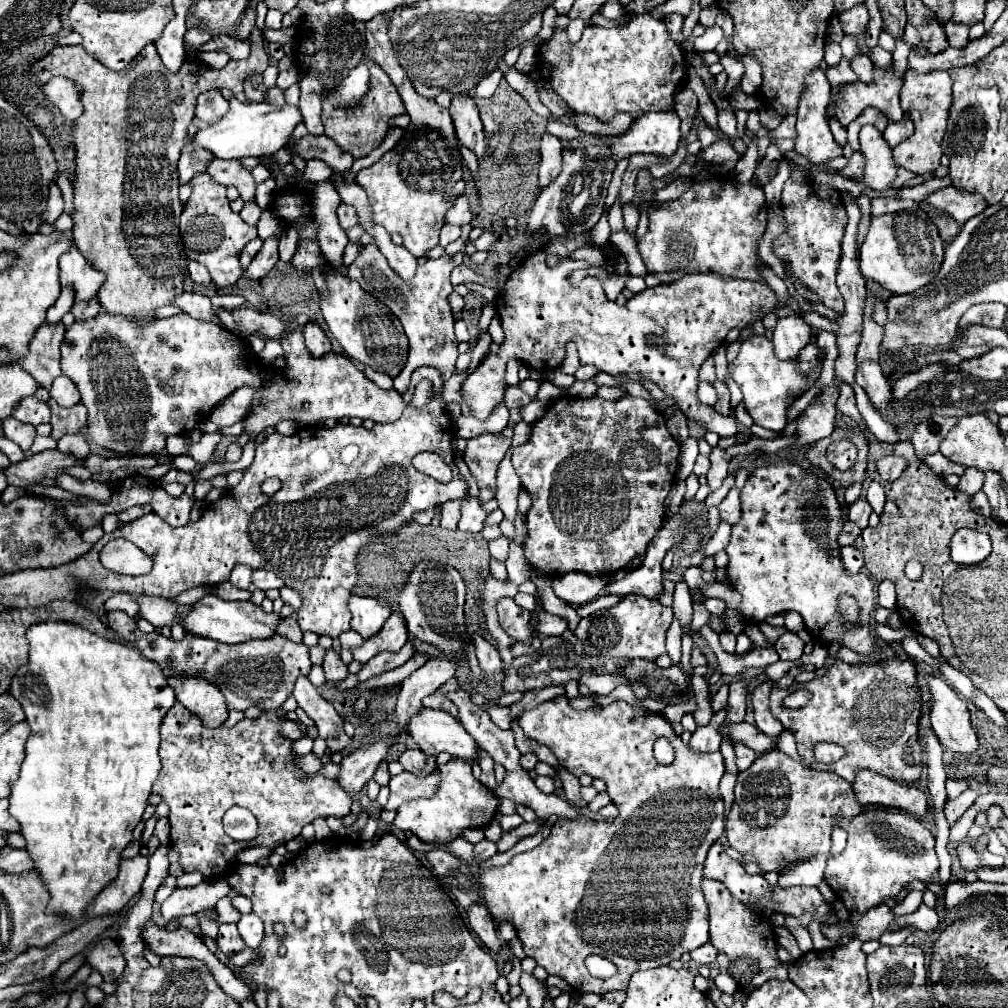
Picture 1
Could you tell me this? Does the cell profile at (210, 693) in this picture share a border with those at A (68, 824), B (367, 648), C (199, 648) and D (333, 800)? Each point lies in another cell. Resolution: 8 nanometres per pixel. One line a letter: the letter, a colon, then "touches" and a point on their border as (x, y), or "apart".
A: touches (171, 689)
B: apart
C: touches (208, 682)
D: touches (197, 715)

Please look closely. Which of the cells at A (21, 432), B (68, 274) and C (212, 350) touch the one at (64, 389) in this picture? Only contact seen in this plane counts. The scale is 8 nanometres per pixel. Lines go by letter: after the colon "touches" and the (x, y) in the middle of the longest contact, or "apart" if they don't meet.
A: apart
B: apart
C: touches (74, 384)

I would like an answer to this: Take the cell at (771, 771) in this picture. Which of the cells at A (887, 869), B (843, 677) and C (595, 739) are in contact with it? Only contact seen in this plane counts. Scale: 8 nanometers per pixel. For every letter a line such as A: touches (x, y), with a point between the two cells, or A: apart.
A: touches (846, 818)
B: touches (832, 772)
C: touches (724, 823)

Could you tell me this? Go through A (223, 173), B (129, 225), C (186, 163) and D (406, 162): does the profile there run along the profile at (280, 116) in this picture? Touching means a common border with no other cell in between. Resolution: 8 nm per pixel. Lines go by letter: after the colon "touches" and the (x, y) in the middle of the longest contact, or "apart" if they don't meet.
A: touches (228, 159)
B: touches (238, 99)
C: touches (203, 146)
D: apart

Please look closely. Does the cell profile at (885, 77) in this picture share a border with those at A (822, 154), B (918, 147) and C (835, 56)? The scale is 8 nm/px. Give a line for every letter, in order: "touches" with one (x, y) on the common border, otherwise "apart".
A: touches (827, 104)
B: touches (899, 96)
C: apart

